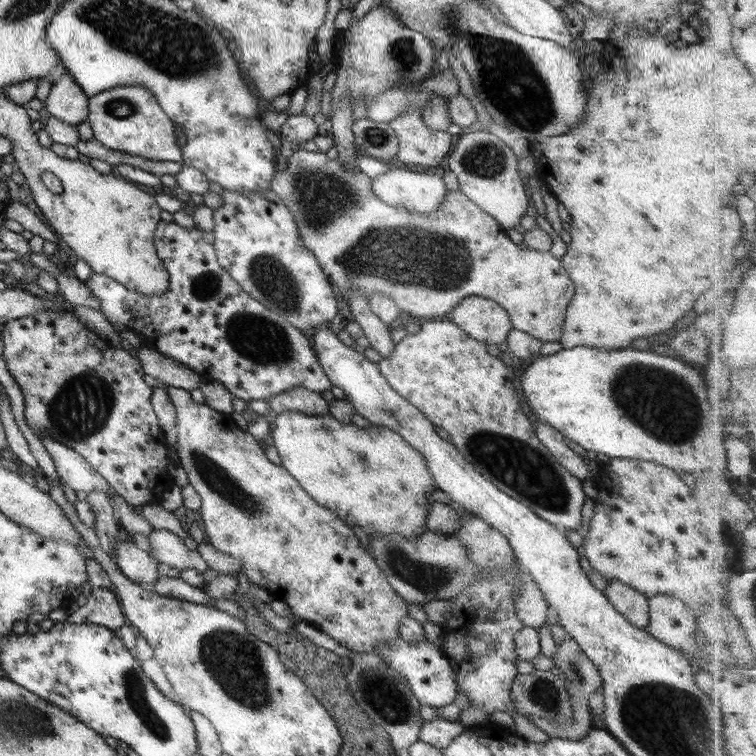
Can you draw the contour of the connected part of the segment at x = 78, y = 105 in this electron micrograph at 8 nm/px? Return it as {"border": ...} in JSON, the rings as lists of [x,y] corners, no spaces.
{"border":[[[66,72],[55,84],[52,84],[45,108],[52,117],[78,126],[88,118],[88,99],[89,96],[84,94],[83,89]]]}

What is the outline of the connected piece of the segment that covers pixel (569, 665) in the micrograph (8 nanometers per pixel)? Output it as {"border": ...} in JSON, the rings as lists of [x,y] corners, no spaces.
{"border":[[[571,637],[562,641],[557,646],[556,657],[553,658],[556,668],[560,669],[561,676],[564,678],[568,694],[570,694],[570,704],[572,704],[572,721],[568,723],[550,723],[550,721],[540,720],[538,728],[546,732],[551,738],[563,738],[568,740],[582,740],[593,726],[590,716],[588,699],[594,692],[603,688],[603,681],[596,665],[590,661],[590,657],[582,652],[579,644]]]}

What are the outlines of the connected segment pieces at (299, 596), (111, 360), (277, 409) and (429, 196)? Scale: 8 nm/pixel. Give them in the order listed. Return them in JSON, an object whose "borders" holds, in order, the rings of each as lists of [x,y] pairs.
{"borders":[[[[168,387],[166,390],[172,403],[174,403],[176,412],[176,429],[177,429],[177,451],[181,468],[186,471],[190,486],[200,495],[201,507],[199,508],[199,516],[202,516],[202,524],[204,524],[204,534],[208,536],[206,542],[213,548],[222,551],[242,563],[240,571],[246,574],[248,580],[254,584],[258,584],[265,588],[272,596],[273,600],[282,600],[291,608],[293,614],[297,615],[300,620],[309,624],[308,626],[316,626],[326,632],[328,636],[334,638],[340,644],[343,644],[352,653],[368,653],[374,650],[374,647],[382,641],[390,641],[396,639],[400,632],[400,621],[408,612],[408,603],[392,588],[386,576],[382,574],[382,570],[378,568],[374,557],[368,553],[360,543],[360,540],[354,534],[352,527],[346,525],[338,515],[326,509],[325,506],[319,505],[300,484],[282,467],[272,464],[266,457],[263,449],[259,446],[248,431],[242,430],[236,424],[232,423],[230,414],[220,413],[209,408],[206,403],[194,402],[190,396],[190,392],[181,388]]],[[[54,308],[48,312],[36,310],[36,314],[5,322],[3,328],[3,358],[25,397],[26,421],[34,434],[39,438],[49,436],[81,454],[129,505],[159,503],[175,482],[166,467],[165,435],[151,406],[154,388],[144,381],[145,372],[139,360],[90,331],[72,311],[60,314]]],[[[302,386],[278,394],[267,402],[277,415],[287,411],[297,411],[306,415],[329,415],[329,406],[322,393],[312,392]]],[[[394,166],[372,180],[372,191],[390,207],[406,209],[410,213],[420,213],[421,215],[429,215],[439,209],[448,192],[444,185],[444,179],[435,171],[417,172]]]]}

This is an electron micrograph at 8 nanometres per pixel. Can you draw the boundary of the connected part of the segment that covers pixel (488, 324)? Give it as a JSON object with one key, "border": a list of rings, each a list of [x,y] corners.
{"border":[[[464,297],[448,314],[470,338],[500,345],[513,329],[509,314],[497,302],[482,297]]]}

